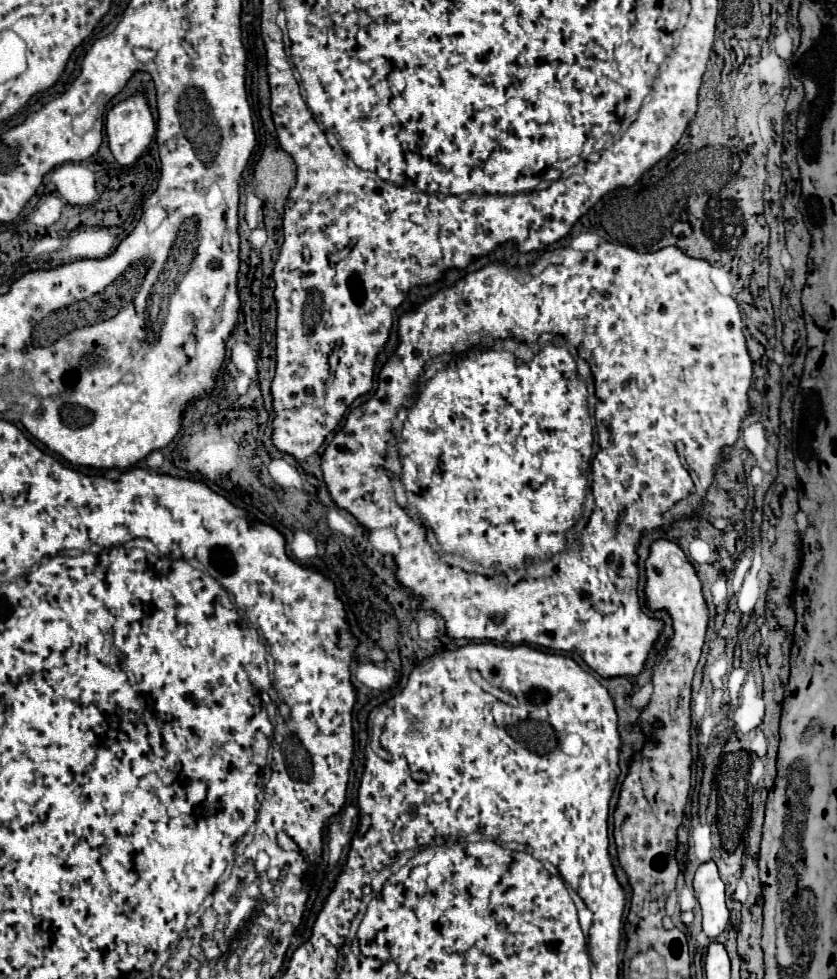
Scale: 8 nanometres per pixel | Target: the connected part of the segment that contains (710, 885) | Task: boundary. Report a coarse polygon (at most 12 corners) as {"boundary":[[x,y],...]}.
{"boundary":[[715,862],[700,864],[694,890],[702,930],[724,930],[730,912]]}

